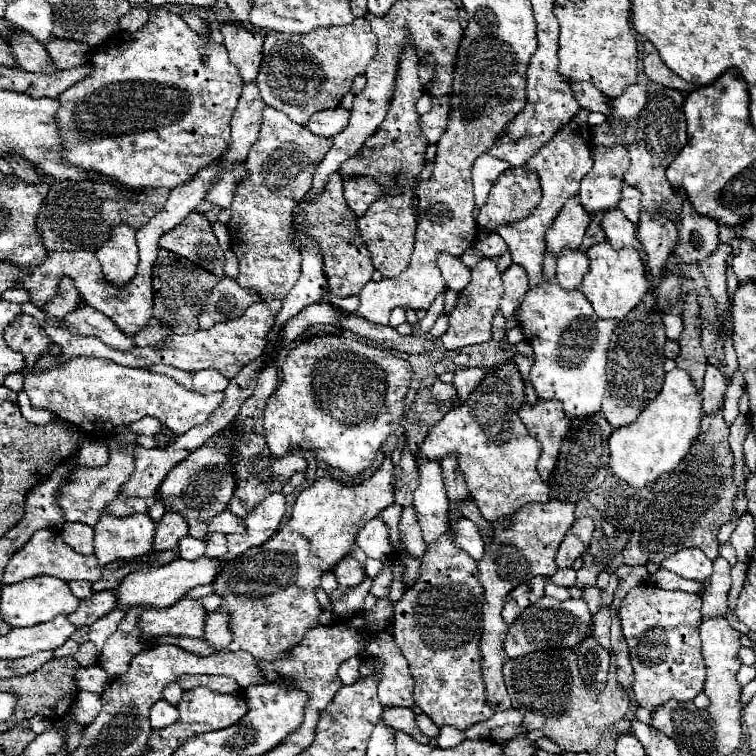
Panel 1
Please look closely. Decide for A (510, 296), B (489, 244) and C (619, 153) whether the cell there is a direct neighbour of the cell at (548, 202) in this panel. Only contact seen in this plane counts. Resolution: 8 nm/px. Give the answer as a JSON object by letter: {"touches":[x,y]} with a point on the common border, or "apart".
{"A":{"touches":[525,272]},"B":{"touches":[501,238]},"C":{"touches":[587,171]}}

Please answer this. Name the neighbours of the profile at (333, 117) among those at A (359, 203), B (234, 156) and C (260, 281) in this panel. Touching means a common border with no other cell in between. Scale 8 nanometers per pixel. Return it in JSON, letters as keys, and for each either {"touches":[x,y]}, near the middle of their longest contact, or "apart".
{"A":"apart","B":"apart","C":{"touches":[316,134]}}

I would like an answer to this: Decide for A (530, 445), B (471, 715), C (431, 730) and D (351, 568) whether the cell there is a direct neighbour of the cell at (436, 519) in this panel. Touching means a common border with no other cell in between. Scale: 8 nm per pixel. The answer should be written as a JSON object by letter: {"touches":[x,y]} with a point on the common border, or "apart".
{"A":{"touches":[429,458]},"B":{"touches":[438,538]},"C":"apart","D":"apart"}

